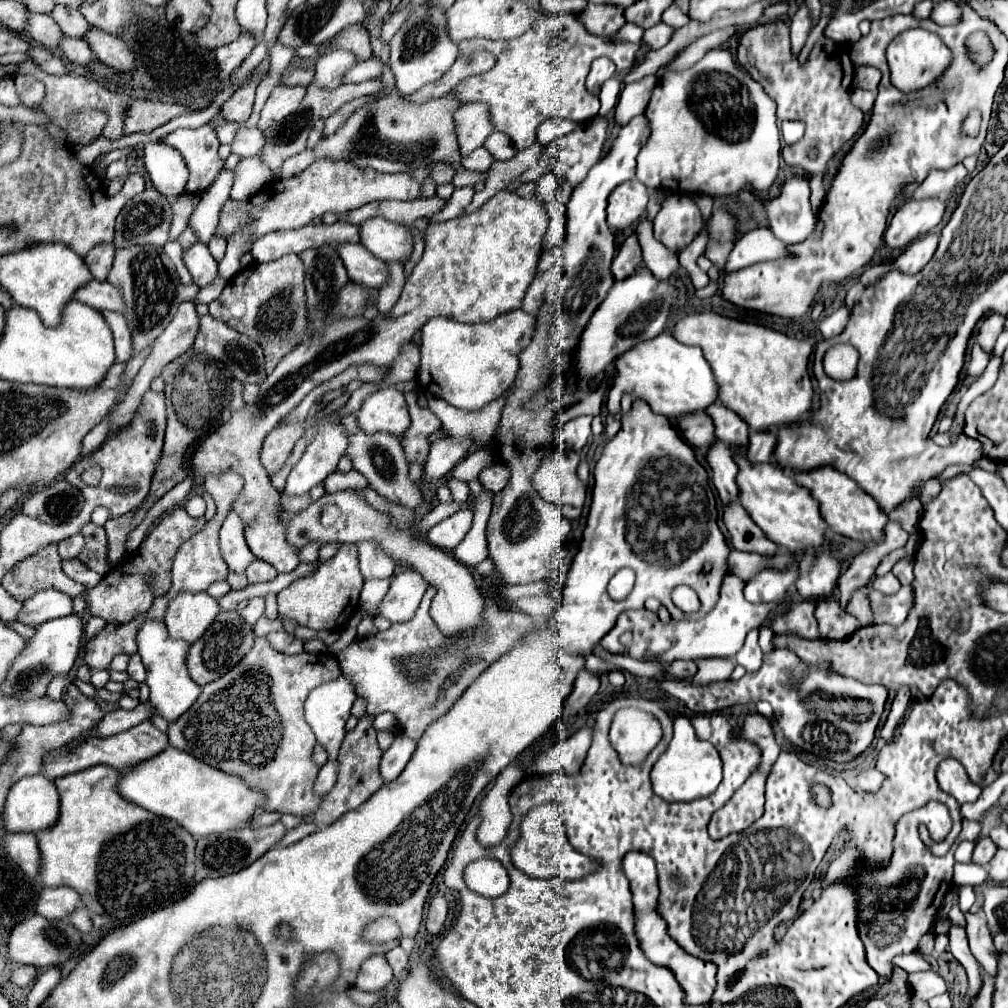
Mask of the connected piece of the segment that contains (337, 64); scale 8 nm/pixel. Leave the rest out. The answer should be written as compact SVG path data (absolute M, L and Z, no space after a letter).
M338 48L334 52L328 52L320 56L316 62L316 84L322 84L324 88L334 88L341 84L342 77L354 64L358 64L358 56L346 48Z

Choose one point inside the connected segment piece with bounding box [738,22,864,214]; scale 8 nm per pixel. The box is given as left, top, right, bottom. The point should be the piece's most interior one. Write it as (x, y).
(817, 93)

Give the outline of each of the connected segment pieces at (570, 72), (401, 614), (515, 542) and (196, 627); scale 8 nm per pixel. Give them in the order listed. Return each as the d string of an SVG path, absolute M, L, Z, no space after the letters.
M540 12L534 28L530 28L520 38L512 40L464 40L458 44L460 52L474 52L474 48L486 48L496 56L496 66L484 74L466 78L458 88L458 98L464 102L486 102L490 104L490 120L494 128L506 134L518 150L530 148L536 142L536 128L542 120L552 116L570 118L572 122L586 122L598 114L600 101L598 96L591 95L585 87L585 80L592 60L596 56L610 56L618 70L624 70L632 64L632 58L638 50L638 44L608 44L604 38L586 32L576 14L548 14Z
M404 570L390 582L390 590L378 606L378 616L390 622L406 622L414 616L428 584L416 570Z
M502 458L510 470L512 478L508 486L494 494L494 506L486 528L488 556L494 560L496 570L506 584L530 584L542 580L552 570L552 554L568 540L572 522L560 512L556 504L550 504L534 492L530 484L530 472L536 468L536 458Z
M182 592L170 602L164 622L170 636L194 644L218 614L220 606L208 592Z

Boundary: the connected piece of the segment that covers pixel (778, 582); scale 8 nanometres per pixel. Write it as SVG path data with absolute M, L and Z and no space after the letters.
M792 564L784 572L778 572L778 570L768 568L766 572L760 572L758 576L754 576L754 580L750 580L746 584L744 596L752 604L784 600L790 594L790 590L792 590L792 586L794 586L794 582L798 578L796 574L798 574L796 564Z

